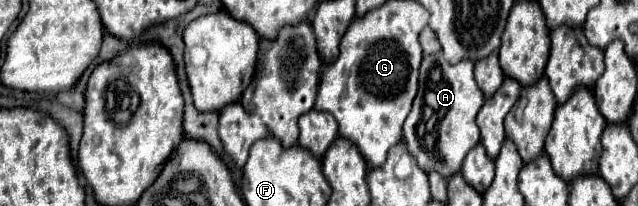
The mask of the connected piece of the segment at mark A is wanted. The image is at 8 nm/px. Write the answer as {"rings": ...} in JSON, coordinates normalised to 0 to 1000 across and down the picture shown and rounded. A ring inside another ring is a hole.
{"rings":[[[693,257],[661,286],[658,413],[633,597],[633,675],[665,830],[687,830],[696,859],[721,840],[727,752],[752,684],[746,558],[755,510],[759,461],[743,393],[743,306],[705,316]]]}

